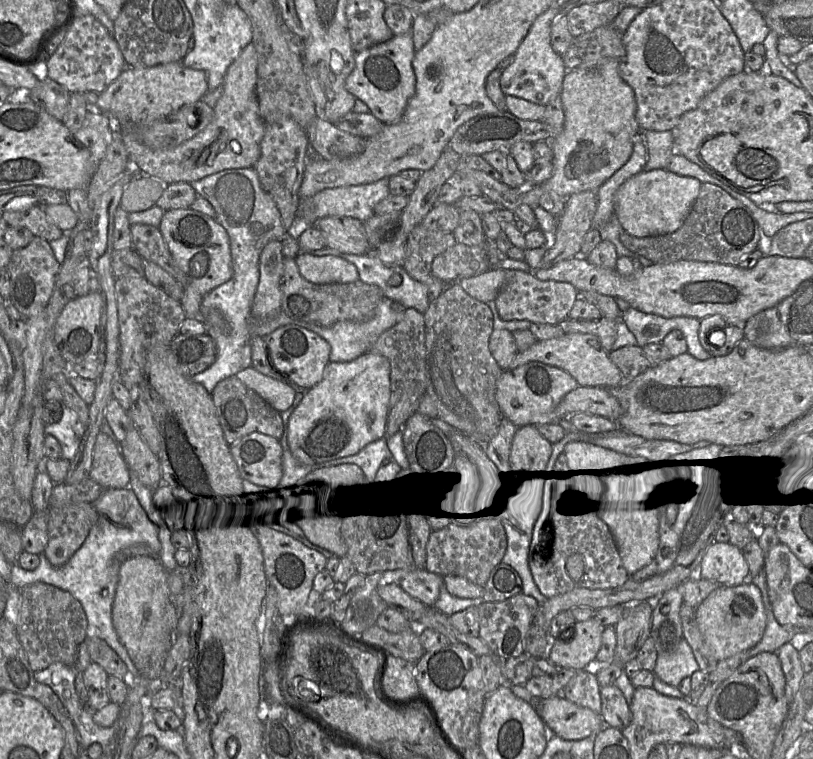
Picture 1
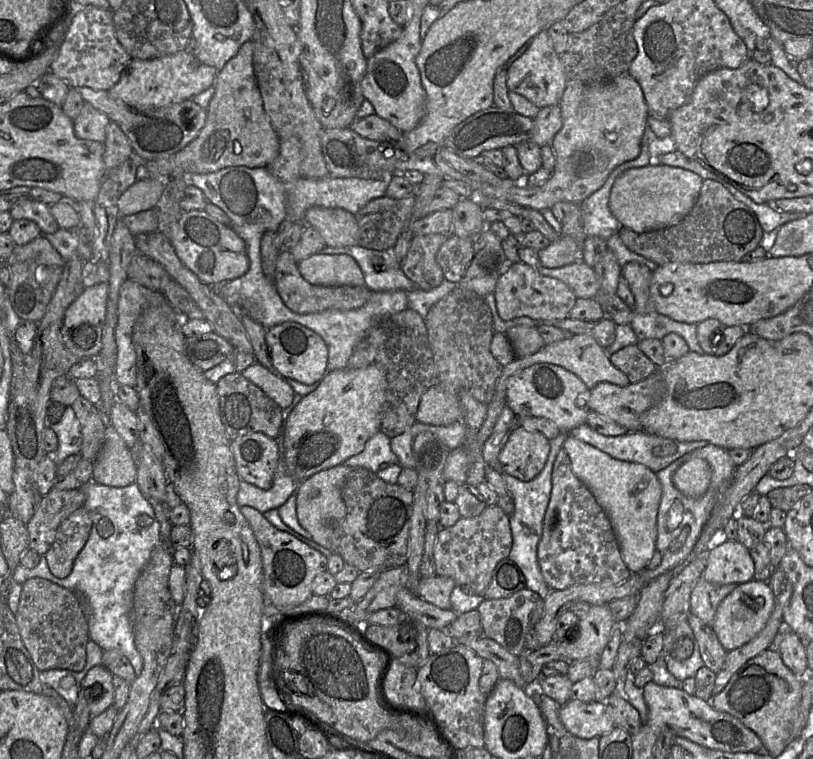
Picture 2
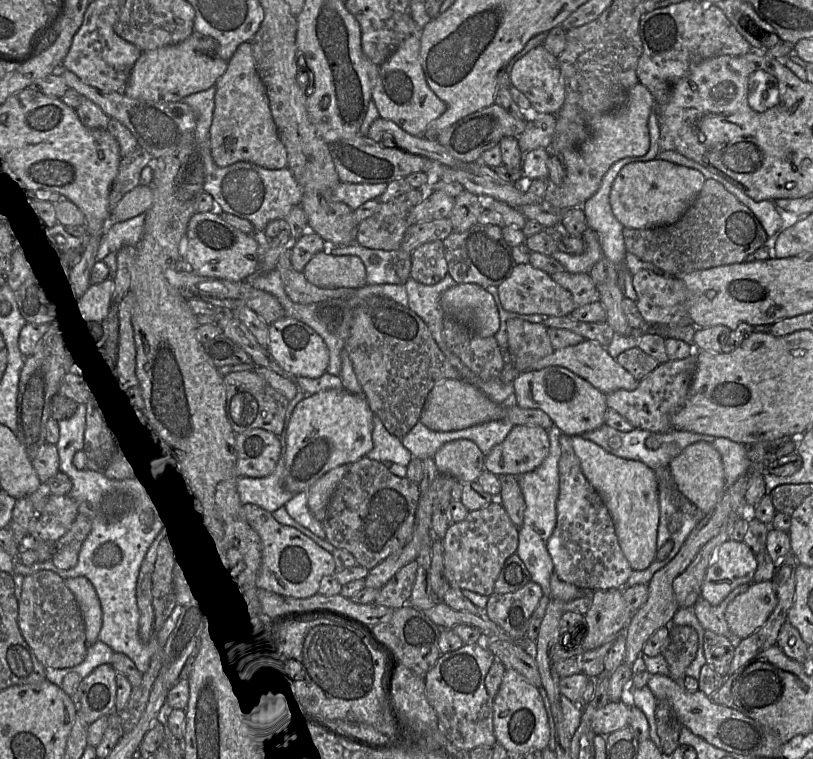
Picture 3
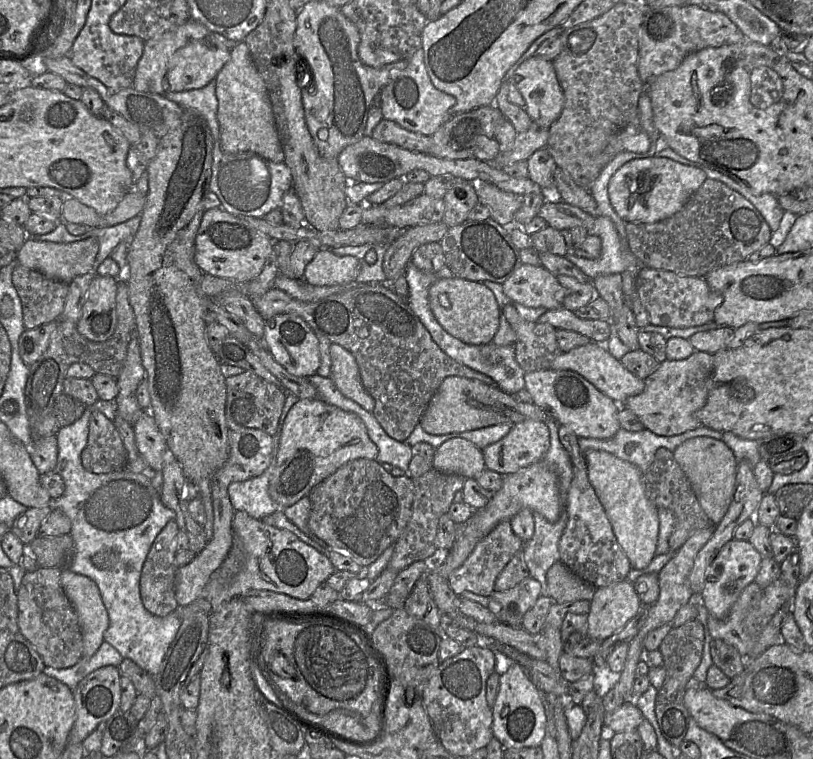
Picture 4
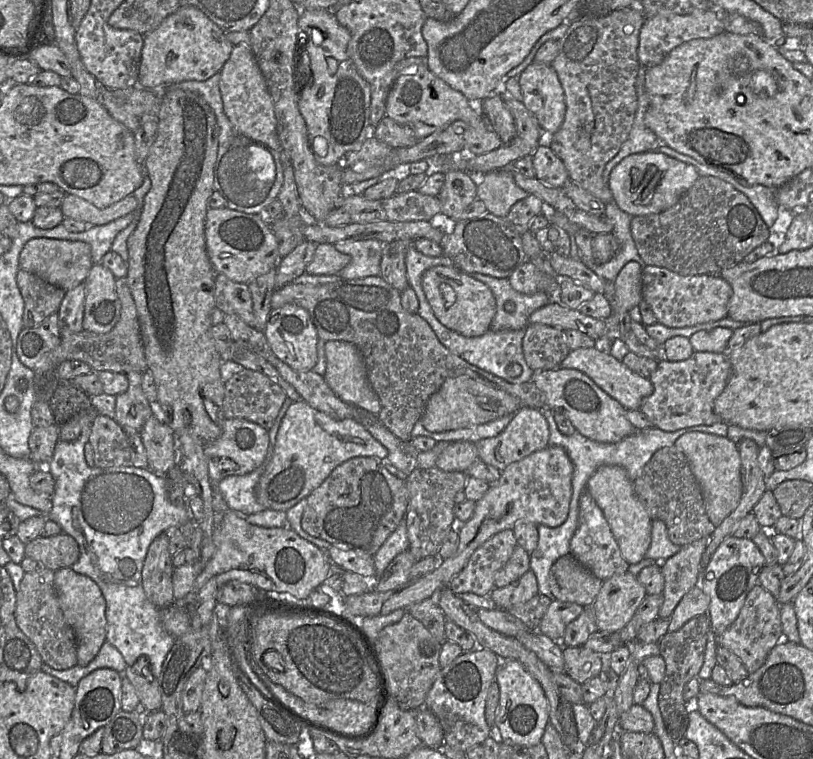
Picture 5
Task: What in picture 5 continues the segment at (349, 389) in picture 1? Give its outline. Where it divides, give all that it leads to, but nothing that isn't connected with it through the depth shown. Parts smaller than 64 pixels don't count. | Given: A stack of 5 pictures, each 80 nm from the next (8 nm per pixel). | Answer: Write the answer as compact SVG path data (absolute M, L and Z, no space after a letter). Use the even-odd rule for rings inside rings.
M304 400L293 402L278 430L272 459L255 488L265 509L286 512L318 488L332 471L354 457L384 460L387 448L354 419L335 419L311 407Z

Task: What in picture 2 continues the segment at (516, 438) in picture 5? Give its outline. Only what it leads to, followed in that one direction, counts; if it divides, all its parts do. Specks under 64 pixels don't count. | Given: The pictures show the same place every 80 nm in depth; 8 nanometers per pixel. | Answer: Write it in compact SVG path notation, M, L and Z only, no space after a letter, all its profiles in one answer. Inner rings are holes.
M518 425L499 453L499 461L505 473L521 481L531 481L543 469L549 452L549 439Z

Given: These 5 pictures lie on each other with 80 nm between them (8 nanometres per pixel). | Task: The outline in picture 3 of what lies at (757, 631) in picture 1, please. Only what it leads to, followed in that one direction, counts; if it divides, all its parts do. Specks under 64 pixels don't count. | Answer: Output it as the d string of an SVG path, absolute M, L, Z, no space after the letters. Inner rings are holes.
M772 580L752 582L749 588L736 596L725 610L725 619L733 638L742 640L764 625L777 605L777 594Z

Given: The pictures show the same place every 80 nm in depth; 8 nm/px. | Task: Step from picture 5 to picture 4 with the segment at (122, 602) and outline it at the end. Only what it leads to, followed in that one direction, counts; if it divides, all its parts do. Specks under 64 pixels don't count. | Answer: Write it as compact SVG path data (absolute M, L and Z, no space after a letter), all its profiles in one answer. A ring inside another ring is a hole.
M87 407L77 421L59 429L56 434L58 458L53 471L63 478L65 491L60 498L53 501L52 508L62 511L69 518L71 522L69 535L74 541L73 555L65 568L75 574L85 575L96 583L109 617L109 624L104 632L104 642L93 656L82 657L70 668L44 667L44 674L67 685L72 691L93 671L104 666L118 667L124 658L134 661L146 673L154 677L159 672L165 654L181 625L181 618L177 612L164 617L148 612L141 600L139 583L143 564L154 540L167 523L176 518L176 514L162 503L160 490L153 487L149 472L133 473L128 469L122 469L95 474L82 466L80 455L87 445L91 411L92 408Z

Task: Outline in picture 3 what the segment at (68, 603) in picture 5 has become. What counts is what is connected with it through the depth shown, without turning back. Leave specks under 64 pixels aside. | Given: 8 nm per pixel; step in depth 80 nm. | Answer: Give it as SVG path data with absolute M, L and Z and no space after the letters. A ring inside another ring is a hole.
M75 577L64 580L65 585L75 596L81 611L87 645L98 641L102 627L101 604L93 584L86 577Z

